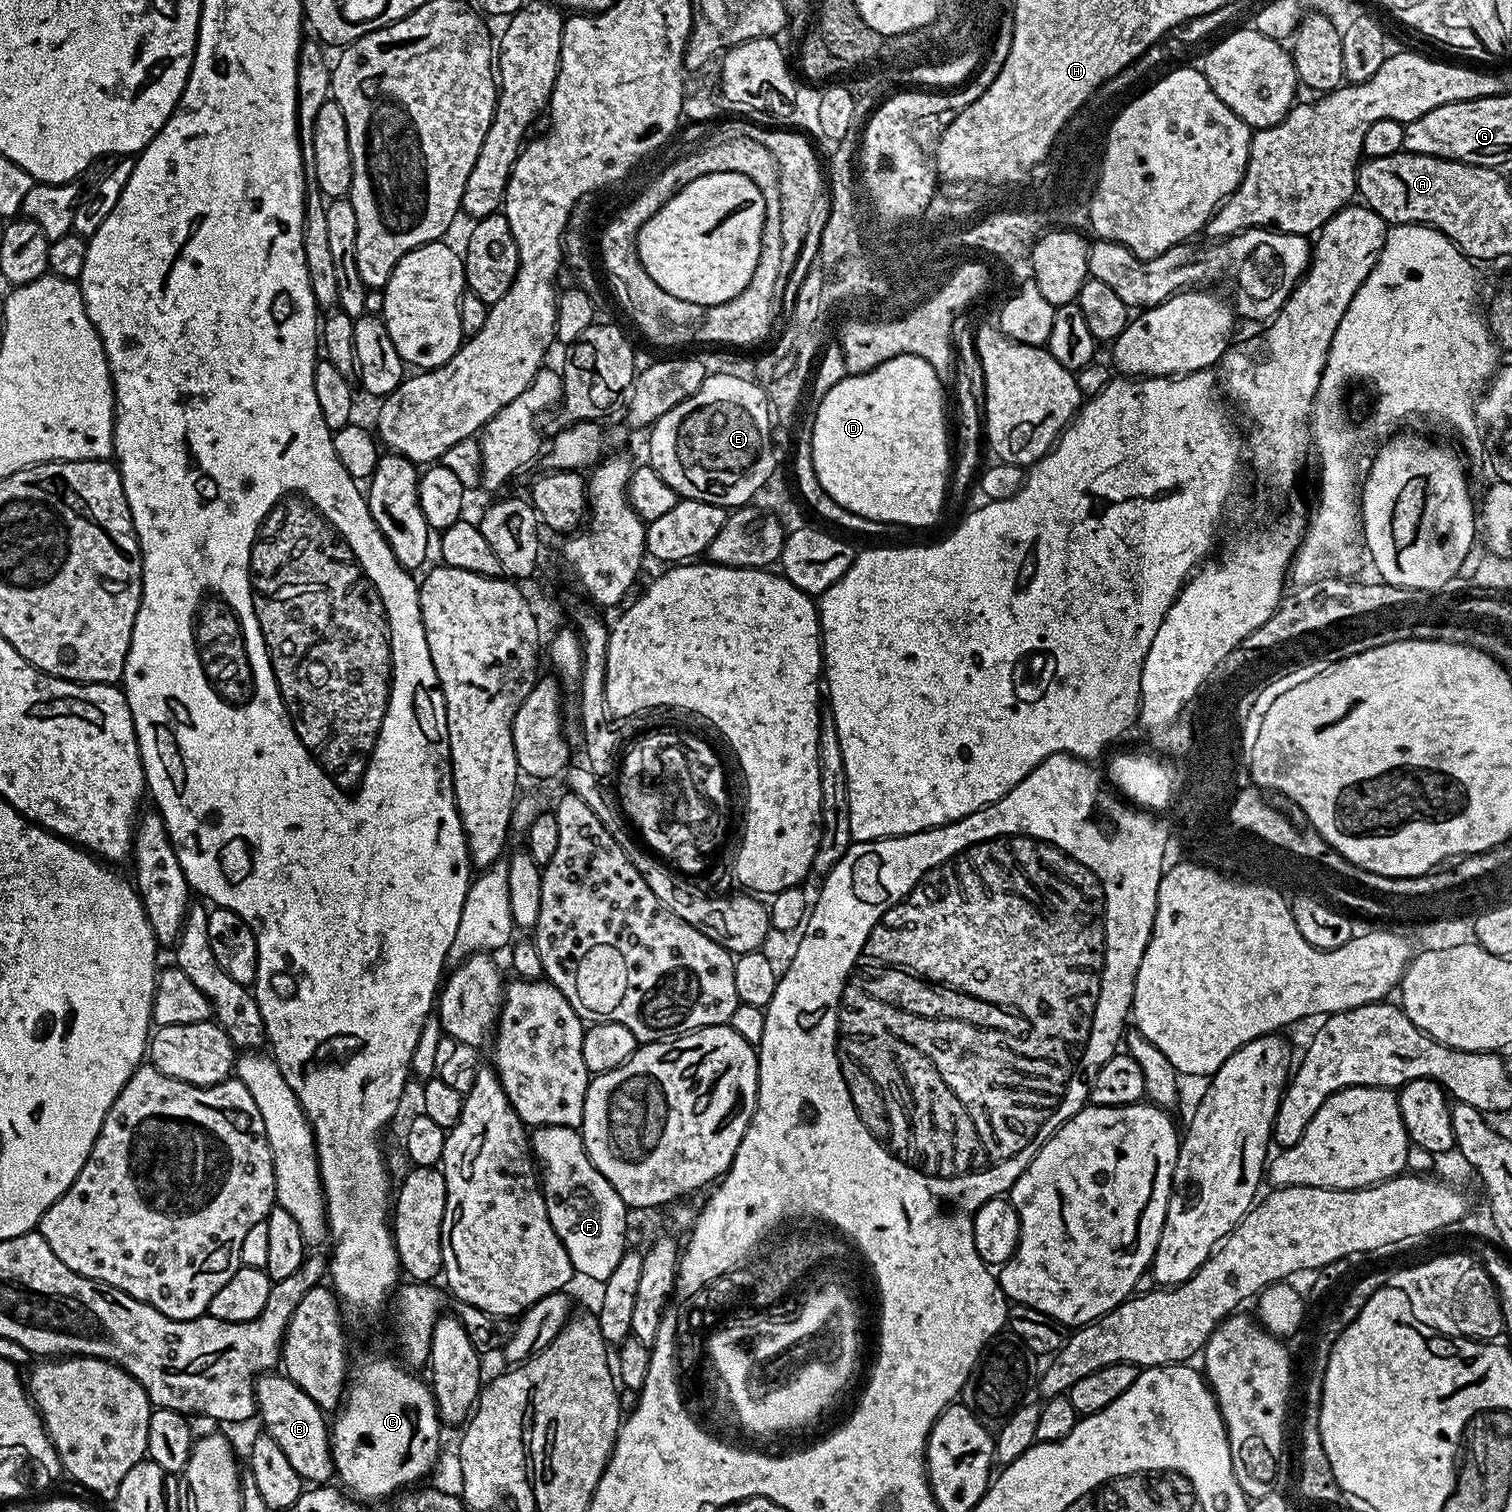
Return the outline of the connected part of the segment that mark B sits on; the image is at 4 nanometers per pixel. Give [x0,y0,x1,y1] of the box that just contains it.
[254,1374,334,1486]

